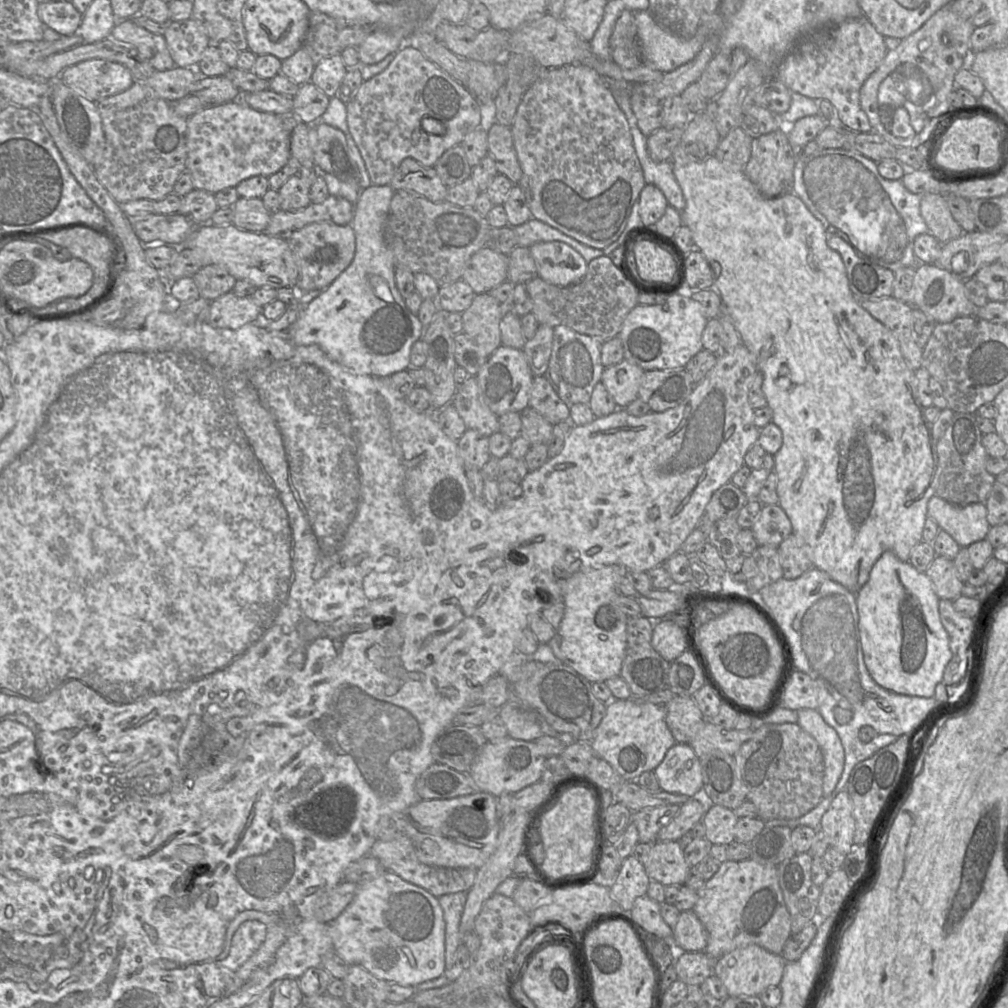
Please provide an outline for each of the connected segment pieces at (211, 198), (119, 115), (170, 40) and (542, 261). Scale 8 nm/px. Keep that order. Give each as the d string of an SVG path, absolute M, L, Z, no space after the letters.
M194 189L182 197L178 213L191 220L195 227L208 224L218 210L215 195L206 190Z
M137 81L127 90L99 101L97 107L105 134L105 150L102 162L93 168L114 200L117 203L138 199L159 201L171 194L177 179L186 170L187 119L176 115L171 103L159 97L151 87Z
M193 18L167 23L163 36L175 65L196 69L203 52L211 44L205 27Z
M561 241L535 243L529 247L538 277L559 287L578 283L586 274L588 263L571 246Z

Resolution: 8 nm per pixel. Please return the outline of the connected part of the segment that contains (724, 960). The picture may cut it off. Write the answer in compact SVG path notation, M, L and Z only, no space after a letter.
M750 944L714 960L713 974L722 981L728 996L759 996L769 987L779 986L785 963L781 954L774 954L759 945Z

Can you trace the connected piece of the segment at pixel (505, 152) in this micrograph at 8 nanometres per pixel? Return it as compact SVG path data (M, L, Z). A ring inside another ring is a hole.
M492 122L487 131L488 155L495 161L498 174L505 175L514 185L522 177L511 128Z

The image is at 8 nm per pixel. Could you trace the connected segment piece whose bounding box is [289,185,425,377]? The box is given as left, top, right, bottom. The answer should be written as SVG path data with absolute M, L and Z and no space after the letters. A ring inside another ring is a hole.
M371 185L361 189L351 222L356 240L355 256L350 265L306 305L289 334L289 340L294 345L318 345L332 362L337 362L356 375L388 377L396 372L407 370L411 367L411 347L422 338L425 330L417 315L407 308L405 298L396 287L396 265L384 239L384 224L394 193L395 191L389 185Z

